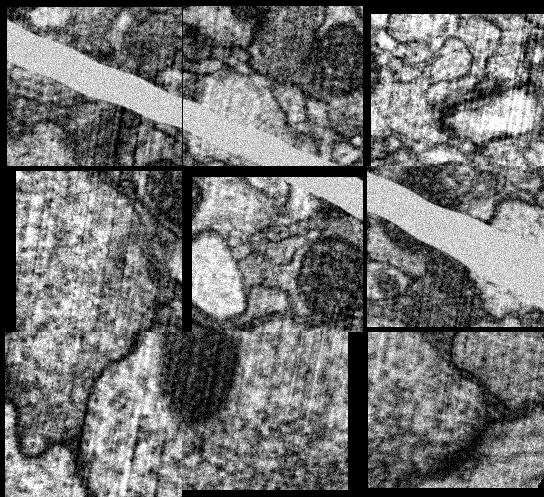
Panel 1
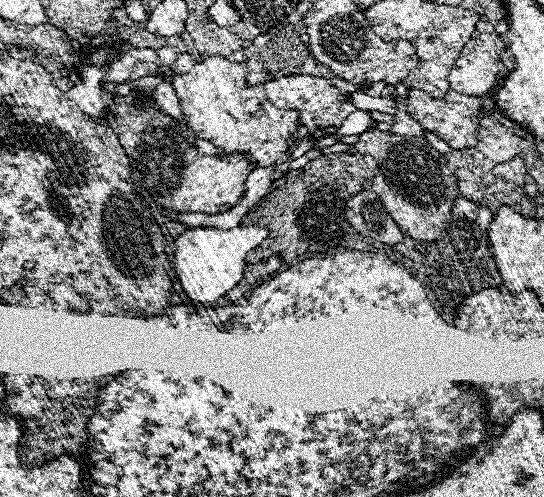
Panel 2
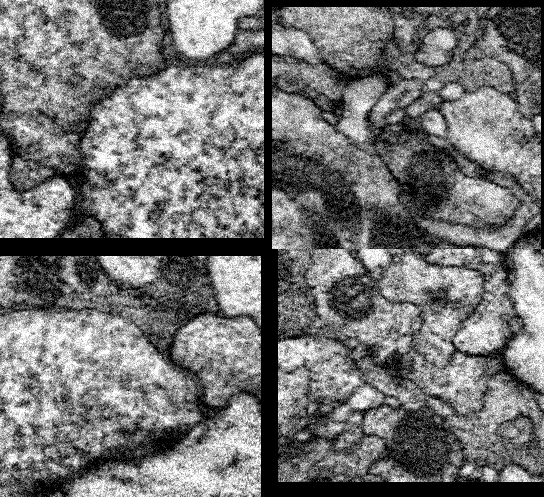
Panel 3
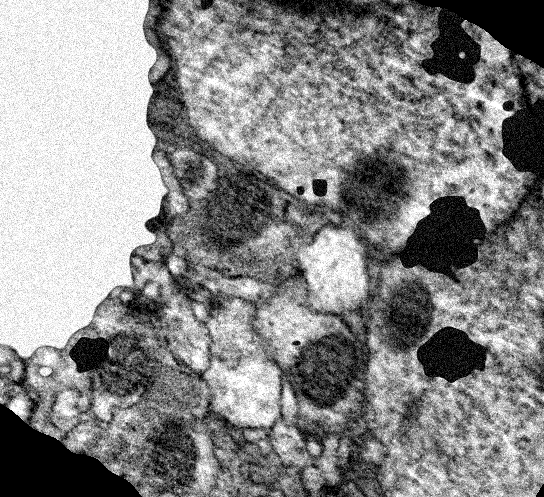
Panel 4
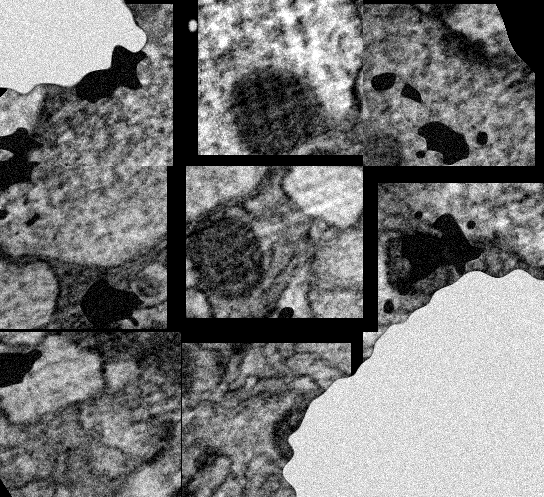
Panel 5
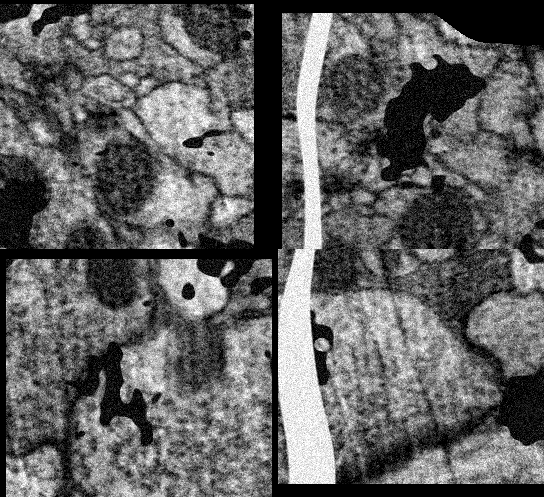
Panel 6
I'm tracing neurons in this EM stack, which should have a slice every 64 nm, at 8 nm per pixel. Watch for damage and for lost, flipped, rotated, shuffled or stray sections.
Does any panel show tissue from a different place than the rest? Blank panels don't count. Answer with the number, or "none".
none

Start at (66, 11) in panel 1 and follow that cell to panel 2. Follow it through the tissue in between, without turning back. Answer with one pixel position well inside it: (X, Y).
(21, 8)

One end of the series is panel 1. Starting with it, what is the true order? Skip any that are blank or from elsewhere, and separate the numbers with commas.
1, 5, 4, 6, 2, 3

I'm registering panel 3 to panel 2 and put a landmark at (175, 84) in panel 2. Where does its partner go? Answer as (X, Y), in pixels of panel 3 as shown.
(443, 111)

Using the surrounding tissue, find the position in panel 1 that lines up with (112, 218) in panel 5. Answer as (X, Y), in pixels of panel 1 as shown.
(376, 355)

